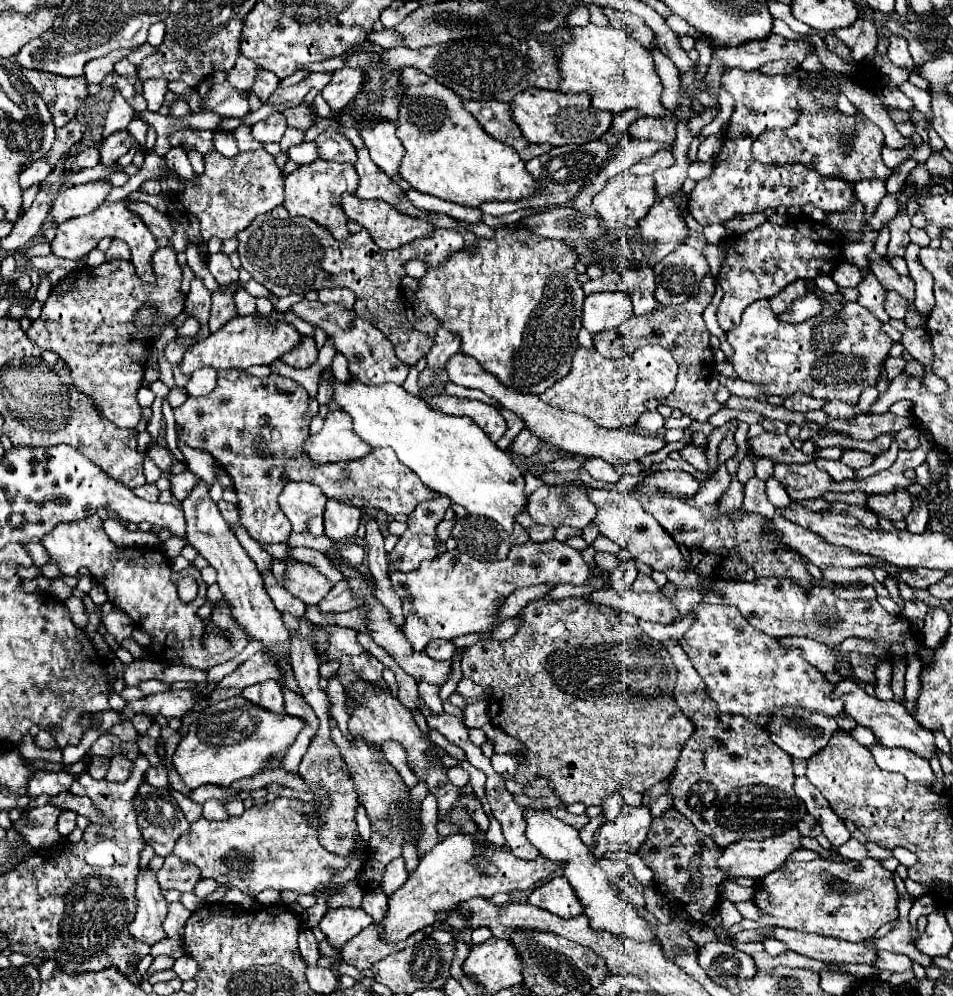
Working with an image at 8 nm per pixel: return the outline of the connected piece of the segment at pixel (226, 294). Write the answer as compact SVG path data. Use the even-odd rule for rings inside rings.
M232 281L228 285L220 285L218 291L212 293L212 309L210 309L210 321L208 321L210 331L218 331L224 323L228 323L238 315L236 305L232 303L236 289L238 289L238 281Z

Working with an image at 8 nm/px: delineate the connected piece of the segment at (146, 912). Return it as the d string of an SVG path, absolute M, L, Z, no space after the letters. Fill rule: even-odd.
M150 867L138 871L136 879L136 917L130 923L130 931L140 941L154 945L166 937L162 921L166 919L168 903L160 893L156 873Z

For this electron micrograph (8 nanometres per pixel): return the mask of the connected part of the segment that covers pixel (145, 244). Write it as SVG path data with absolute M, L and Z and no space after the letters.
M122 199L118 203L108 203L104 201L96 211L88 213L88 215L82 215L82 217L72 217L68 221L64 221L60 227L56 227L56 237L50 241L50 247L52 247L52 253L58 255L58 257L64 257L64 259L72 259L78 267L84 267L84 255L88 255L100 239L104 237L110 237L110 239L122 239L124 243L128 243L130 247L130 253L132 253L132 263L138 271L138 275L142 275L144 281L148 283L154 283L152 279L152 267L150 267L150 257L152 253L158 249L156 245L156 237L148 231L148 227L140 221L140 217L128 209L128 205L134 203L132 199Z

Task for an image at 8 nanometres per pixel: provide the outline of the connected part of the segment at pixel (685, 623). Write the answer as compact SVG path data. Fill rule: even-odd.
M689 613L682 621L673 622L672 625L658 625L658 623L646 623L640 621L640 627L656 641L664 641L664 639L674 639L678 641L678 635L684 634L696 621L696 617Z

